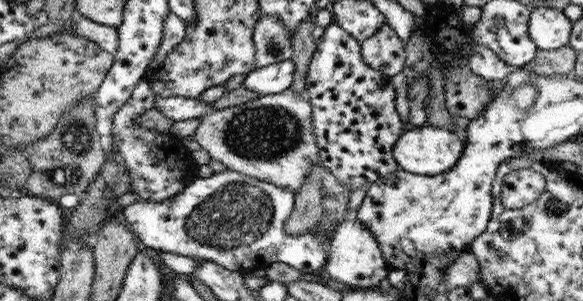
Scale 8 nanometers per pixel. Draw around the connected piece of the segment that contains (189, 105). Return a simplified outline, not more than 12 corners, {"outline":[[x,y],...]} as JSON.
{"outline":[[158,97],[154,108],[175,121],[200,118],[212,103],[198,98]]}

